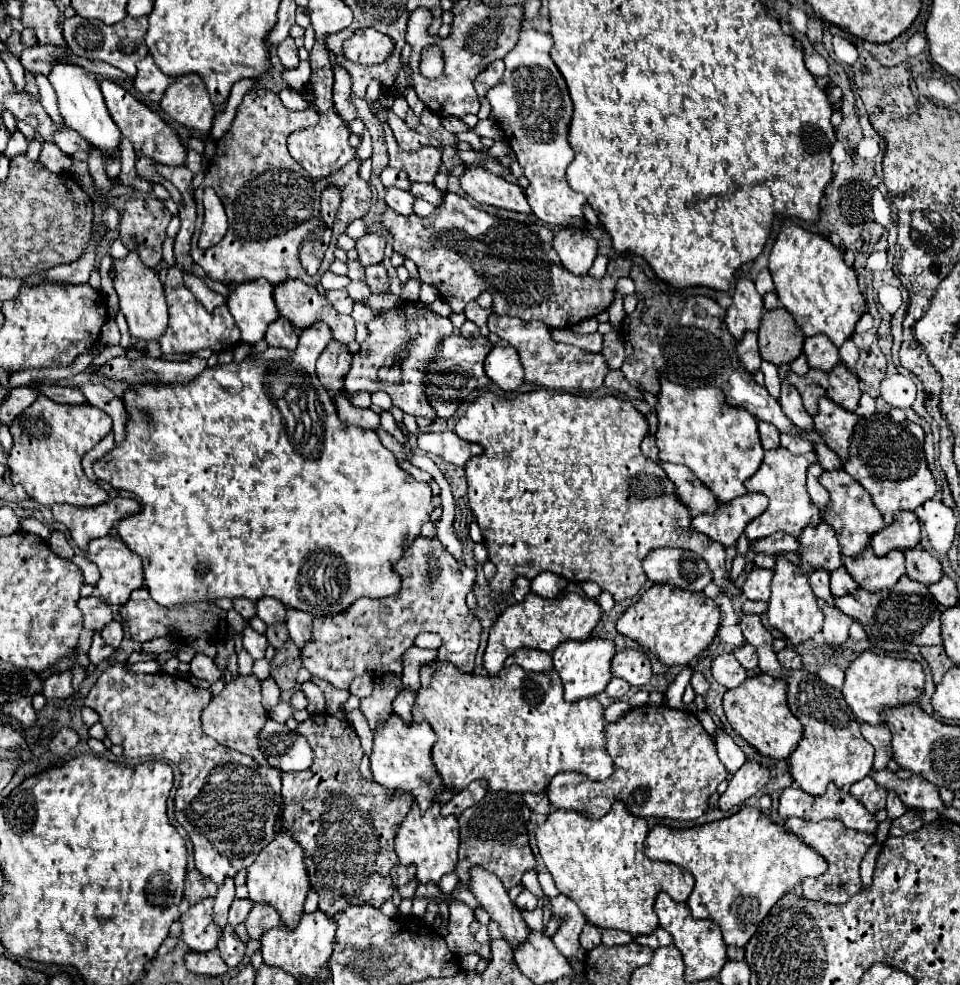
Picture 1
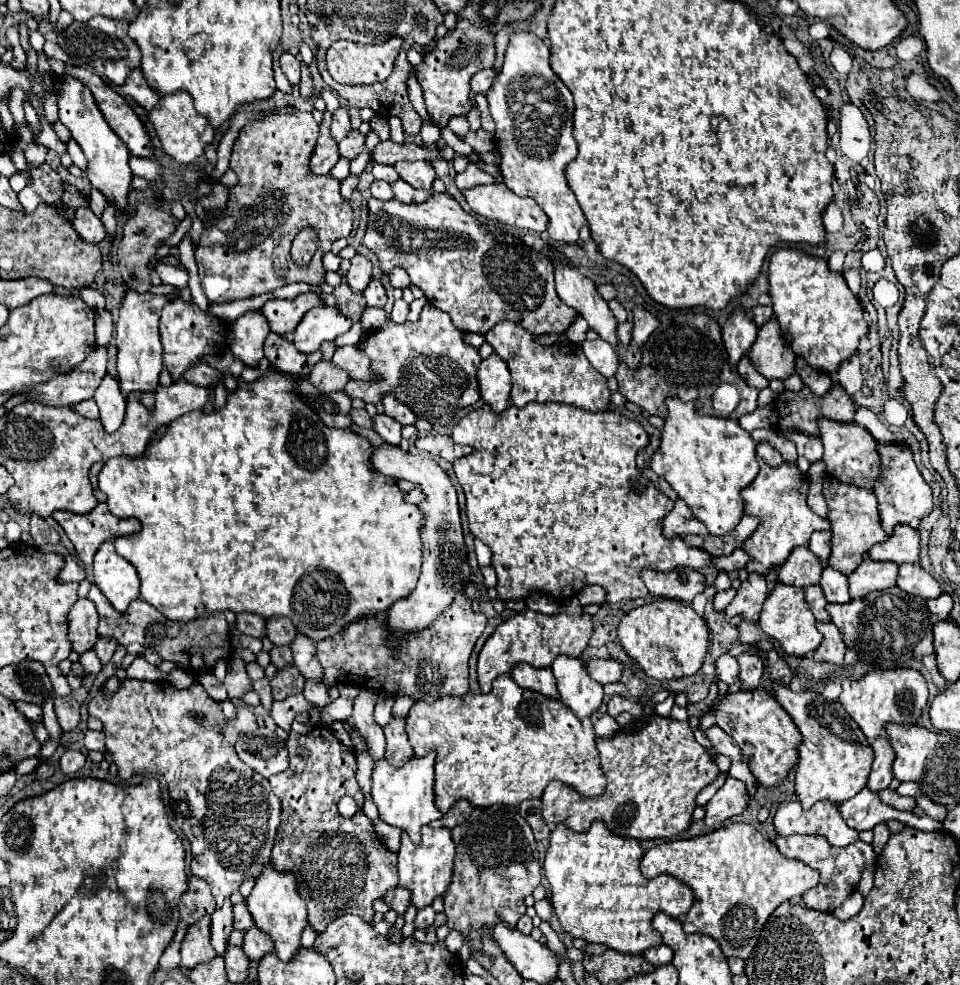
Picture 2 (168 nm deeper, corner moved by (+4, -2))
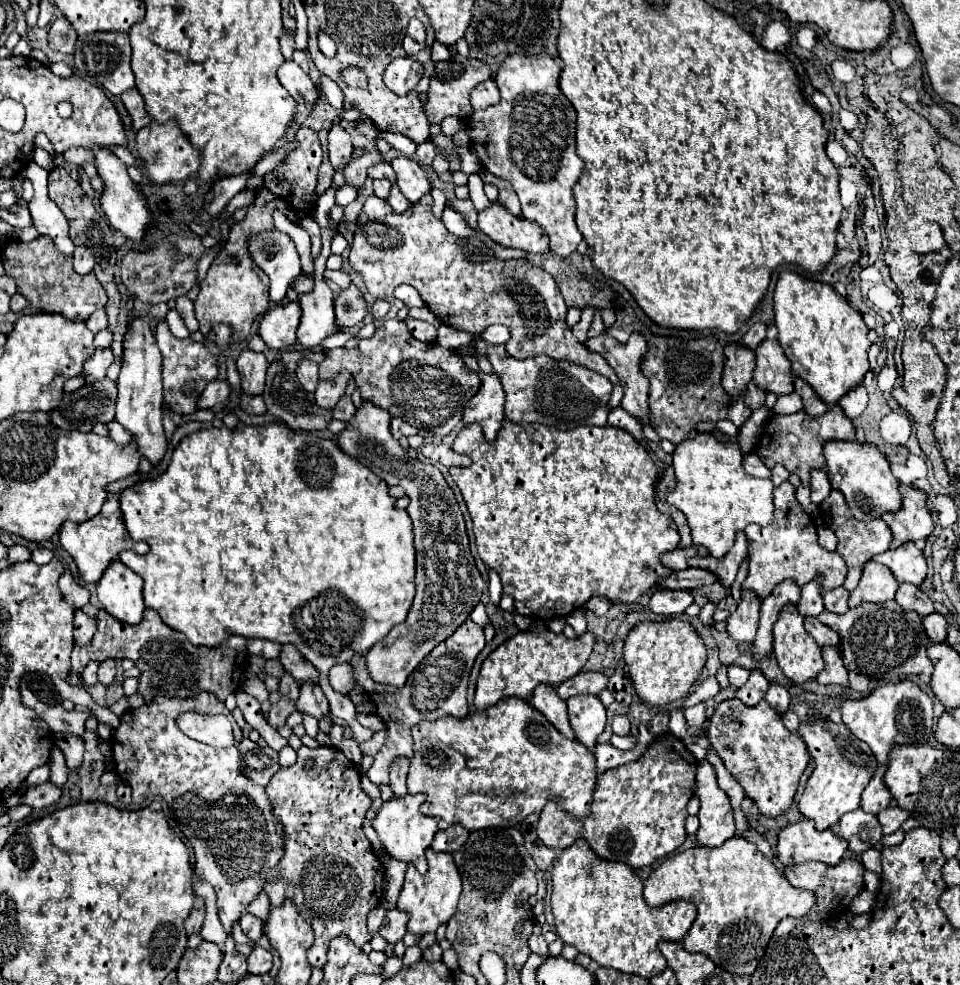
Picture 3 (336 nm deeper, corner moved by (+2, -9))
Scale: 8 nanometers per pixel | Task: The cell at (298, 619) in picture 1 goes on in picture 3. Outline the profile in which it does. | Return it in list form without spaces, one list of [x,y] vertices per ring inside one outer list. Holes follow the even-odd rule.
[[[304,682],[300,684],[300,698],[296,700],[296,708],[300,712],[308,712],[314,718],[330,718],[328,714],[328,700],[324,696],[324,692],[320,690],[320,686]]]

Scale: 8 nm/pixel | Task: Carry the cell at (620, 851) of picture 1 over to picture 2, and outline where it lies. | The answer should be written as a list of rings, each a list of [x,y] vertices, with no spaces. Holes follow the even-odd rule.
[[[594,821],[588,833],[576,833],[562,823],[556,825],[550,835],[548,851],[544,857],[544,875],[550,883],[550,895],[552,895],[550,901],[562,929],[572,937],[584,939],[588,943],[600,943],[606,945],[608,949],[628,955],[642,955],[646,949],[658,943],[662,945],[660,933],[652,929],[652,917],[656,913],[664,913],[674,919],[680,919],[690,911],[694,895],[688,885],[676,881],[670,875],[646,879],[640,873],[640,861],[642,861],[640,843],[634,839],[616,837],[614,833],[606,831],[606,825],[602,821]]]

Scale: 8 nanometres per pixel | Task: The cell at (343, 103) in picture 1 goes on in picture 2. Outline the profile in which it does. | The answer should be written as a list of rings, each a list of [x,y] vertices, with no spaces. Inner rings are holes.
[[[340,107],[334,117],[332,117],[332,127],[330,127],[330,133],[332,133],[332,139],[336,143],[340,143],[348,133],[350,133],[350,115],[344,107]]]

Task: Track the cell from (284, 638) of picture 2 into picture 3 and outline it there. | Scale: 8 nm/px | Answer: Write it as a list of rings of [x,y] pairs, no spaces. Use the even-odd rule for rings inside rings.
[[[282,644],[282,652],[280,658],[282,666],[298,680],[298,682],[318,682],[318,672],[316,668],[312,668],[312,664],[308,664],[308,660],[304,660],[304,656],[300,656],[298,648],[294,644]]]

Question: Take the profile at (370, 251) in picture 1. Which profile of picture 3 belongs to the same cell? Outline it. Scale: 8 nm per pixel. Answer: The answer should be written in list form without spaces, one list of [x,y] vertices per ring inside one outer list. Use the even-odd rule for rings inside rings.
[[[354,282],[346,290],[340,292],[334,306],[336,306],[338,330],[354,328],[366,316],[366,300]]]

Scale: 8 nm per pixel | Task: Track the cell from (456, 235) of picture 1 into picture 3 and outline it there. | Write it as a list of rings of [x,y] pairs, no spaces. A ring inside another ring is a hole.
[[[430,194],[404,214],[396,214],[388,202],[370,196],[360,212],[348,260],[352,268],[364,276],[366,288],[376,298],[388,298],[396,286],[410,284],[446,326],[470,334],[480,334],[492,324],[508,326],[512,332],[508,354],[518,360],[548,354],[556,360],[584,364],[610,382],[618,382],[608,362],[574,338],[564,320],[568,306],[556,280],[528,260],[496,258],[494,250],[478,238],[458,238],[450,234],[442,220],[432,214]]]

